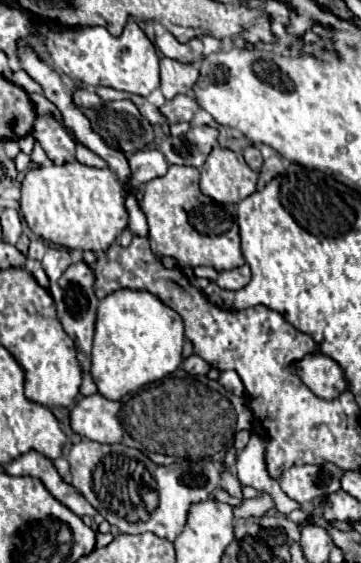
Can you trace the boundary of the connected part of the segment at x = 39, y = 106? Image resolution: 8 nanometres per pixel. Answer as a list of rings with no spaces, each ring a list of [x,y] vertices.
[[[31,93],[31,101],[33,101],[33,105],[35,105],[35,109],[37,109],[39,115],[41,115],[41,113],[51,113],[51,115],[57,117],[57,121],[61,121],[61,119],[59,119],[59,111],[55,109],[55,105],[53,105],[51,101],[47,101],[43,95]]]

